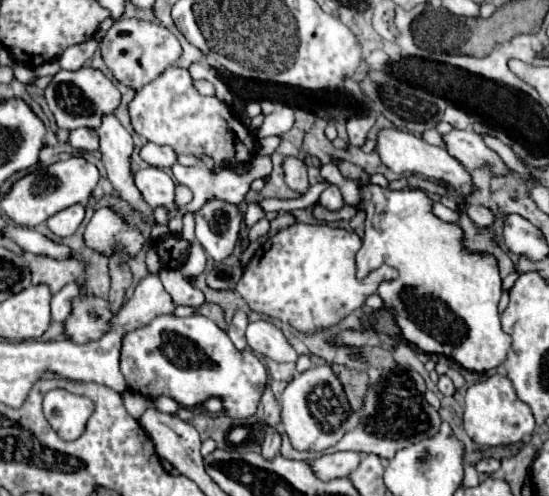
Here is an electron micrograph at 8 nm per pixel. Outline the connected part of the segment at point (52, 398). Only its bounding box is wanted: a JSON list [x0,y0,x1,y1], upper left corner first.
[42,390,94,441]

